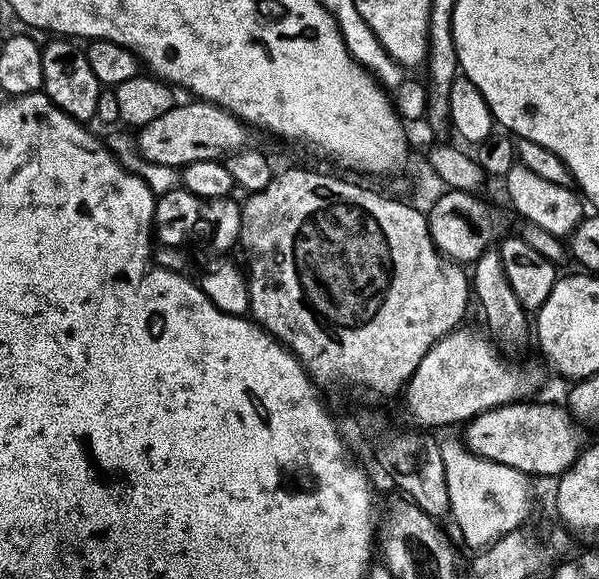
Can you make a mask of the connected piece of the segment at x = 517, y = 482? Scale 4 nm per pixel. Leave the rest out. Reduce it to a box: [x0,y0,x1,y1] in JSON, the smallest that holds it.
[443,441,531,552]

